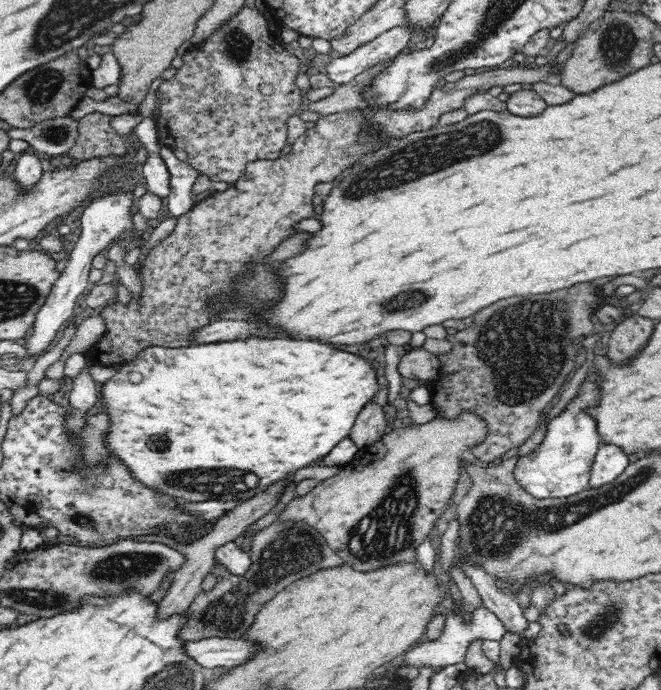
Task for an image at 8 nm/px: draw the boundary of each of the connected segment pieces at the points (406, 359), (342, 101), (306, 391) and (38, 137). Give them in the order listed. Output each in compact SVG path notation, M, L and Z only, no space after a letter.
M422 347L408 348L398 364L398 372L404 378L412 380L432 380L437 377L441 364L437 355Z
M391 59L372 66L372 68L368 68L362 74L353 77L345 85L334 88L334 92L330 96L326 96L315 102L310 101L307 110L310 110L310 112L318 112L323 117L328 114L345 113L356 108L363 108L364 102L361 90L371 83L376 73L384 70L384 67L387 67L390 63Z
M254 335L226 342L198 344L198 346L161 347L148 346L131 361L123 363L106 382L100 384L102 412L109 418L110 430L106 434L106 450L110 458L118 458L128 472L138 478L148 488L156 490L169 498L188 502L206 502L206 500L242 500L265 491L273 482L294 474L300 468L322 460L344 438L349 436L355 420L363 406L374 402L379 389L376 371L364 357L355 355L336 344L320 344L312 340L288 340L288 338L258 338Z
M58 116L42 120L33 128L8 130L8 137L12 140L26 140L36 152L46 156L64 156L78 140L78 126L79 120Z

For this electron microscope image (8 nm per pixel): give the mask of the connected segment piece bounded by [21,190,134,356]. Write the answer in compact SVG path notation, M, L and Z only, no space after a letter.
M106 192L98 198L90 201L81 212L81 235L70 252L70 259L63 269L59 279L53 284L50 294L44 306L36 312L32 330L33 334L25 338L22 342L26 352L31 355L38 354L42 350L46 350L50 346L50 342L56 338L58 330L62 328L62 324L66 324L68 320L75 317L74 306L76 306L76 298L88 288L88 274L92 270L92 261L96 254L100 254L117 239L124 230L134 228L132 217L130 216L130 208L134 200L133 192Z

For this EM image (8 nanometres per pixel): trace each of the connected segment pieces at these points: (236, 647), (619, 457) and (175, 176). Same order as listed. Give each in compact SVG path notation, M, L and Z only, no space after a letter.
M213 637L197 642L185 642L186 653L196 659L206 673L214 668L226 667L234 669L244 664L250 656L254 656L256 648L247 640Z
M600 446L591 466L589 484L591 487L607 485L618 478L628 466L628 456L618 446Z
M168 145L158 147L164 164L170 173L170 195L165 199L170 210L170 216L182 216L186 214L194 205L192 199L192 187L199 172L188 162L182 162L176 158L174 150Z

